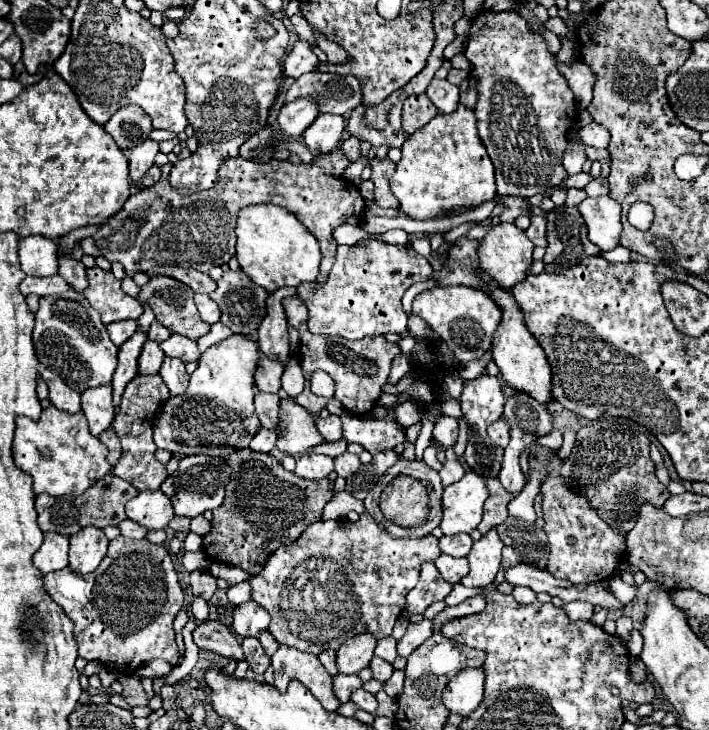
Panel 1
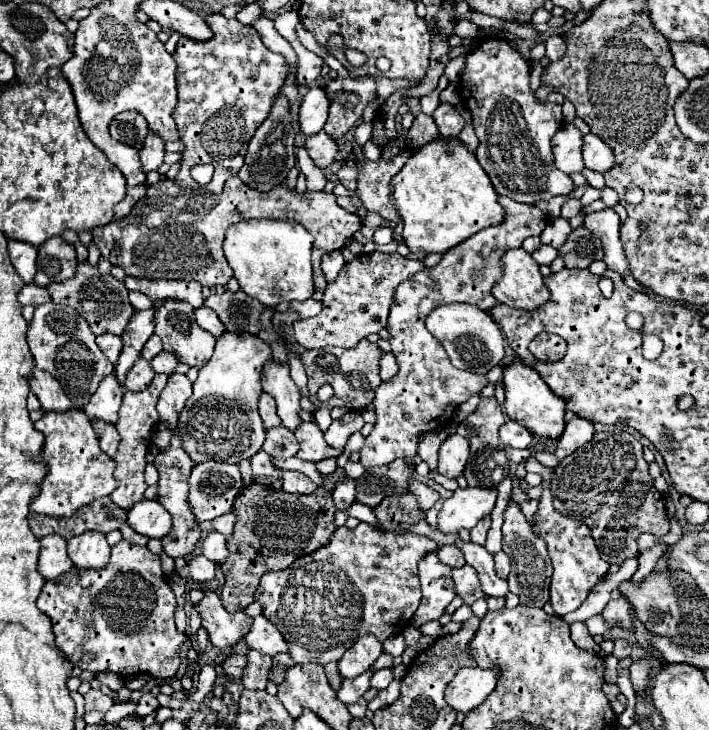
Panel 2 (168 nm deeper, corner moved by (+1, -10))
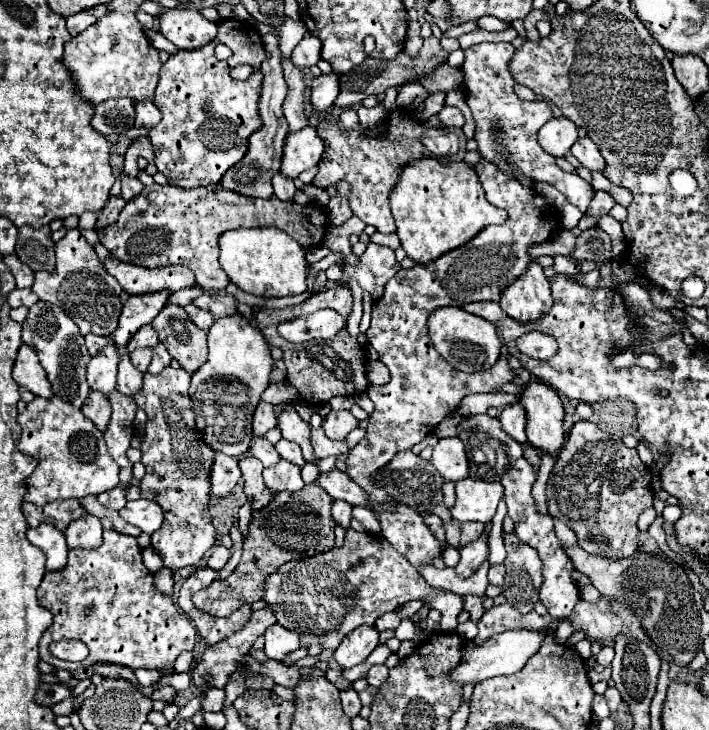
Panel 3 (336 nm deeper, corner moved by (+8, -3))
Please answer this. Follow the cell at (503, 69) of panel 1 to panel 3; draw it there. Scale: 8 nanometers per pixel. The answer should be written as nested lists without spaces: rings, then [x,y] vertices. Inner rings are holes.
[[[480,43],[484,45],[484,69],[482,65],[472,65],[464,59],[462,73],[464,73],[464,97],[468,107],[472,109],[472,117],[476,121],[476,143],[478,153],[494,163],[500,171],[512,177],[528,177],[532,181],[542,181],[554,185],[562,191],[572,205],[576,205],[582,213],[586,211],[594,189],[576,173],[566,173],[556,165],[556,159],[548,155],[538,145],[538,131],[540,127],[552,119],[552,111],[548,103],[542,101],[522,101],[514,93],[514,79],[508,69],[512,53],[516,51],[512,43]]]

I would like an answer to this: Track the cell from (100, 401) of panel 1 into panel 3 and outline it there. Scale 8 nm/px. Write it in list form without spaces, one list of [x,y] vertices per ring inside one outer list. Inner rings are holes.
[[[110,341],[110,347],[104,347],[104,351],[100,351],[100,355],[90,359],[90,363],[86,367],[86,371],[88,371],[86,377],[88,377],[88,385],[92,391],[102,393],[104,397],[108,397],[112,391],[116,391],[118,361],[120,361],[120,353],[112,341]]]

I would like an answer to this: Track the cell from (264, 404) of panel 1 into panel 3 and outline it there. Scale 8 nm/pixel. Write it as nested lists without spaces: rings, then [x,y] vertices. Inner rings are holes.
[[[280,439],[280,441],[276,443],[276,451],[280,453],[282,459],[286,459],[286,461],[290,461],[290,463],[296,463],[298,467],[304,465],[304,457],[302,457],[300,445],[296,445],[296,443],[288,441],[288,439]]]

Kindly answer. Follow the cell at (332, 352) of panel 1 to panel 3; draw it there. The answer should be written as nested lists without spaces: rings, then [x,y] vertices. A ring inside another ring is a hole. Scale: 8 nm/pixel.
[[[334,287],[328,291],[316,294],[305,300],[300,305],[290,307],[290,309],[260,309],[256,313],[256,323],[258,329],[262,331],[262,335],[266,337],[266,341],[270,345],[278,345],[284,353],[284,363],[288,369],[288,377],[286,381],[290,385],[294,385],[300,391],[300,397],[304,401],[308,401],[310,405],[320,405],[320,403],[328,403],[330,397],[334,395],[360,395],[362,391],[366,391],[368,387],[368,377],[366,377],[366,351],[364,347],[358,343],[356,337],[350,337],[348,331],[340,331],[340,335],[336,335],[336,339],[320,339],[320,341],[308,341],[302,345],[292,345],[286,343],[276,327],[278,323],[286,321],[286,319],[295,319],[297,314],[305,315],[314,313],[314,310],[322,307],[332,307],[336,311],[344,311],[346,315],[352,311],[352,293],[348,287]]]

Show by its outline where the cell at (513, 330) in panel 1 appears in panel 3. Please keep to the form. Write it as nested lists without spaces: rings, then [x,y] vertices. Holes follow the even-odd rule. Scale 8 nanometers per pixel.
[[[530,381],[518,395],[518,405],[526,413],[528,441],[540,451],[558,455],[564,445],[564,409],[558,393],[540,381]]]

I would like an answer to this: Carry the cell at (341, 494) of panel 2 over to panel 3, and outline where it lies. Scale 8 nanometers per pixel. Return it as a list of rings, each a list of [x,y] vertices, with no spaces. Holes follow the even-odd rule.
[[[334,501],[334,505],[332,505],[332,517],[334,517],[334,521],[338,523],[338,525],[342,525],[342,527],[350,527],[350,519],[352,519],[352,505],[350,503],[346,503],[346,501]]]

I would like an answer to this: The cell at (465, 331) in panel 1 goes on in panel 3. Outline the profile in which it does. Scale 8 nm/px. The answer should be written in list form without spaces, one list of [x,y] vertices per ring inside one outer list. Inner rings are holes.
[[[462,307],[434,309],[428,317],[428,331],[430,331],[430,339],[436,347],[436,351],[458,371],[474,373],[474,371],[490,369],[500,357],[502,341],[496,333],[496,327],[492,327],[492,323],[488,323],[482,317],[462,311]]]

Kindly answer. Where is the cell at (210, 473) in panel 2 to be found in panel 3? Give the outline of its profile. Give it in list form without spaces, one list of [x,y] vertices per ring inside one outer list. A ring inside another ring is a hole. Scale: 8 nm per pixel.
[[[216,453],[214,463],[212,463],[212,471],[210,471],[210,497],[224,497],[228,495],[234,485],[240,481],[240,467],[238,467],[238,459],[228,457],[224,453]]]

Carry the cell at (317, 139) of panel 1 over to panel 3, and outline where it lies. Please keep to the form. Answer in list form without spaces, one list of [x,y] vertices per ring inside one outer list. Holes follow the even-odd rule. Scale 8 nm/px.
[[[306,125],[298,133],[292,133],[286,137],[280,171],[294,179],[304,169],[314,167],[322,159],[322,153],[324,153],[322,139],[318,137],[314,127]]]

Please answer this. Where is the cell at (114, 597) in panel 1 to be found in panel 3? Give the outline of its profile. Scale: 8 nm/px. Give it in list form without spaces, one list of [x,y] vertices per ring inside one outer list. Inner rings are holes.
[[[114,529],[104,531],[104,543],[96,551],[88,549],[70,549],[68,551],[68,565],[60,571],[46,573],[40,587],[38,587],[38,603],[52,611],[54,621],[46,629],[46,633],[40,639],[40,659],[54,665],[56,669],[78,669],[86,665],[94,665],[100,661],[106,663],[118,663],[130,669],[144,667],[144,669],[156,669],[164,675],[174,675],[174,661],[180,651],[192,649],[196,643],[196,629],[190,623],[190,619],[180,613],[180,609],[174,607],[170,597],[164,597],[154,587],[154,577],[146,569],[142,561],[142,547],[138,545],[136,537],[122,535]],[[60,639],[80,639],[88,645],[90,655],[80,661],[60,661],[50,653],[50,643]]]

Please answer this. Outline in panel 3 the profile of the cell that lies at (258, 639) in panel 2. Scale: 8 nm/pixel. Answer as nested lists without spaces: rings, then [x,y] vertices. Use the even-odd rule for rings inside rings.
[[[272,625],[264,631],[264,653],[270,659],[278,659],[282,661],[284,655],[288,655],[290,651],[296,651],[300,647],[298,635],[294,631],[284,629],[282,625]]]

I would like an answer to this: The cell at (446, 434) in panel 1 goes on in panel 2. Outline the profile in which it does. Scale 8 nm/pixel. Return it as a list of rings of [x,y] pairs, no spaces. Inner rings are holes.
[[[453,434],[441,444],[437,472],[447,476],[447,478],[459,478],[463,474],[467,458],[469,458],[467,438],[463,438],[459,434]]]

